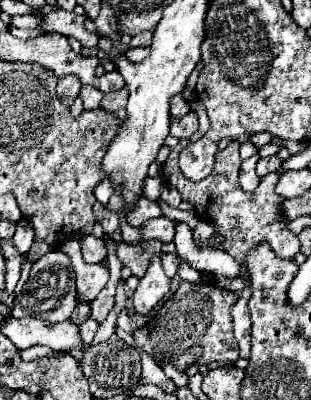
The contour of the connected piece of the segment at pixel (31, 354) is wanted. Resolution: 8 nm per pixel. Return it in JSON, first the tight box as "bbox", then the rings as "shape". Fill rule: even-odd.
{"bbox":[19,345,63,361],"shape":[[[35,345],[35,347],[29,347],[25,351],[19,351],[19,357],[23,361],[33,361],[37,357],[51,357],[51,355],[53,357],[59,357],[59,355],[63,355],[63,351],[53,351],[49,347],[41,347],[41,345]]]}

